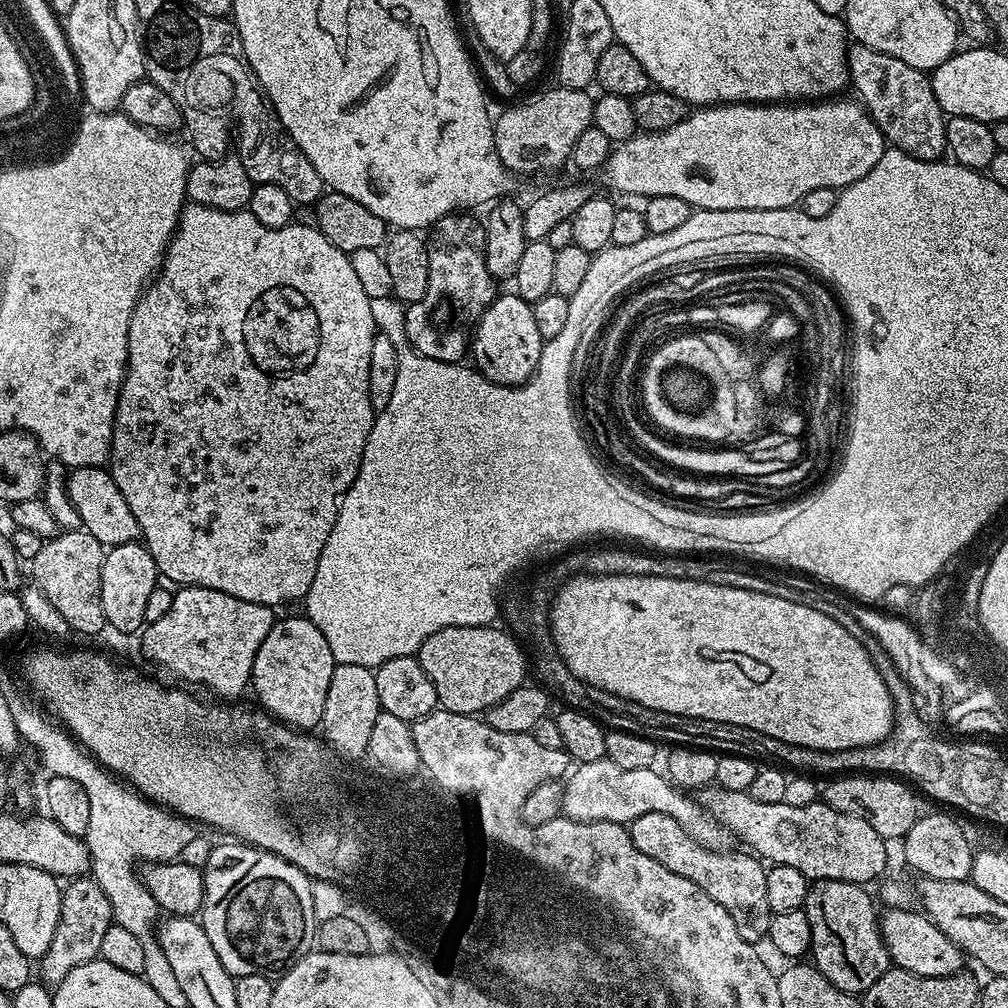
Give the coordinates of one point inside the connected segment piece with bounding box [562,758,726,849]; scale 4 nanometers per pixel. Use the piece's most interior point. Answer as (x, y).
(597, 791)

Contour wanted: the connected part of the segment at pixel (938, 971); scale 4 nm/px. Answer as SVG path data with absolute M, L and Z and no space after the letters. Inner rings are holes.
M911 907L907 908L888 908L879 917L880 933L884 939L884 944L888 948L889 961L897 968L904 968L908 972L913 972L919 976L953 976L965 967L966 957L964 951L942 930L923 911L912 912Z

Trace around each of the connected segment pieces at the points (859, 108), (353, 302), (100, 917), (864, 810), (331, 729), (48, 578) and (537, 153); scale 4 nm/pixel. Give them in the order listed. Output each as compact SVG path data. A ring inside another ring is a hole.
M829 98L819 102L781 102L778 104L714 104L700 106L689 111L685 120L679 120L674 126L670 126L661 132L644 132L621 140L612 149L604 162L602 175L604 180L616 192L625 192L628 196L642 196L649 198L658 195L674 195L682 198L693 209L699 210L778 210L779 208L794 208L799 205L802 197L812 190L823 188L842 189L848 188L858 178L866 178L874 166L882 158L886 147L886 141L879 126L868 115L867 109L859 99L844 100L845 98Z
M191 202L185 203L180 212L180 220L176 223L176 232L168 243L168 250L164 253L164 262L160 271L145 288L140 301L136 304L134 314L130 318L130 330L128 331L128 366L124 369L124 385L120 388L120 397L116 407L114 418L114 430L112 431L112 455L110 457L110 471L118 490L122 490L122 498L126 498L126 506L138 518L138 526L142 543L148 553L154 558L157 573L168 580L173 580L176 586L191 586L193 588L209 588L210 590L222 590L222 594L230 594L234 598L242 598L246 602L258 602L269 606L276 604L288 604L291 600L303 601L304 595L310 590L310 582L314 582L314 570L316 560L322 554L322 546L326 546L326 538L330 538L330 530L334 530L334 522L338 518L340 499L348 492L348 487L354 482L354 478L360 469L362 454L366 446L366 438L372 429L374 409L370 402L370 349L374 346L376 337L376 323L374 314L370 314L371 298L362 290L358 277L354 275L354 266L349 253L343 252L337 246L332 245L311 223L299 224L293 222L281 228L262 226L254 214L247 210L243 212L227 212L210 206L202 206Z
M77 878L65 883L60 894L60 913L58 926L54 930L54 942L50 942L50 950L46 950L46 954L38 961L39 979L48 986L58 985L62 978L66 978L66 974L70 974L70 970L74 970L74 966L97 959L102 937L113 922L110 902L96 880Z
M841 774L825 784L828 785L822 788L823 803L847 816L862 818L886 842L903 841L910 826L914 826L917 793L903 779L881 774Z
M350 663L336 664L331 675L330 687L323 706L323 718L320 728L325 740L343 758L357 760L367 753L370 733L382 711L378 702L378 688L375 671L368 667Z
M61 531L52 540L43 541L41 549L31 560L32 576L35 587L50 598L50 606L70 622L73 633L92 636L95 632L105 631L106 621L102 614L100 583L102 582L102 562L105 547L86 531Z
M555 86L541 96L532 96L508 108L494 120L492 133L498 158L509 173L552 172L572 159L574 142L582 138L582 130L593 127L593 97L582 88Z

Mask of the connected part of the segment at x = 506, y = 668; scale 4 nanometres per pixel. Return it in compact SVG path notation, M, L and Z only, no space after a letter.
M450 626L422 642L418 659L434 682L436 699L443 711L463 716L483 714L525 683L530 664L524 661L521 641L496 627Z

